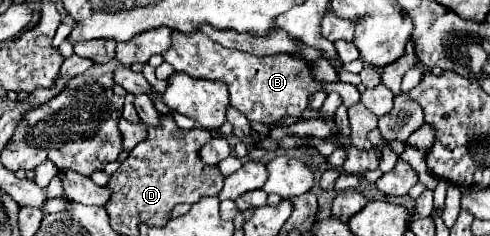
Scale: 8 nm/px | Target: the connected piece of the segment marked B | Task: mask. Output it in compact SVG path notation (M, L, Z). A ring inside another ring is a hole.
M172 33L172 47L162 55L176 71L188 73L194 79L212 79L224 81L230 91L230 103L248 121L258 121L264 125L274 125L282 117L298 117L308 107L308 97L316 91L336 91L340 93L342 103L352 107L360 101L360 93L354 85L348 83L318 83L314 81L306 61L292 55L268 55L256 57L236 49L226 49L208 39L204 33Z

